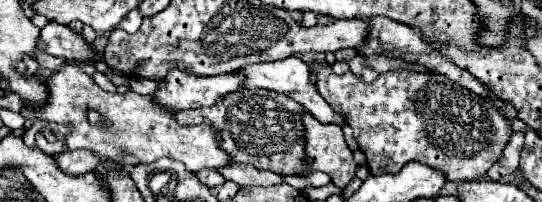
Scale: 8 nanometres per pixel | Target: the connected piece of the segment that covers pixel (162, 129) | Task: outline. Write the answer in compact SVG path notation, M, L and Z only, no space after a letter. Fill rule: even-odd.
M66 62L58 72L48 76L48 104L40 108L28 108L28 104L24 104L20 114L26 120L70 124L72 132L66 140L68 150L86 148L96 152L102 160L124 164L124 168L130 168L138 162L150 164L158 158L170 158L182 162L190 172L198 174L202 168L220 168L232 160L224 150L220 150L210 126L180 126L172 112L158 108L152 102L152 96L140 96L132 90L126 94L104 92L88 74L80 70L78 64L72 62ZM90 110L96 110L104 118L100 126L88 122Z

